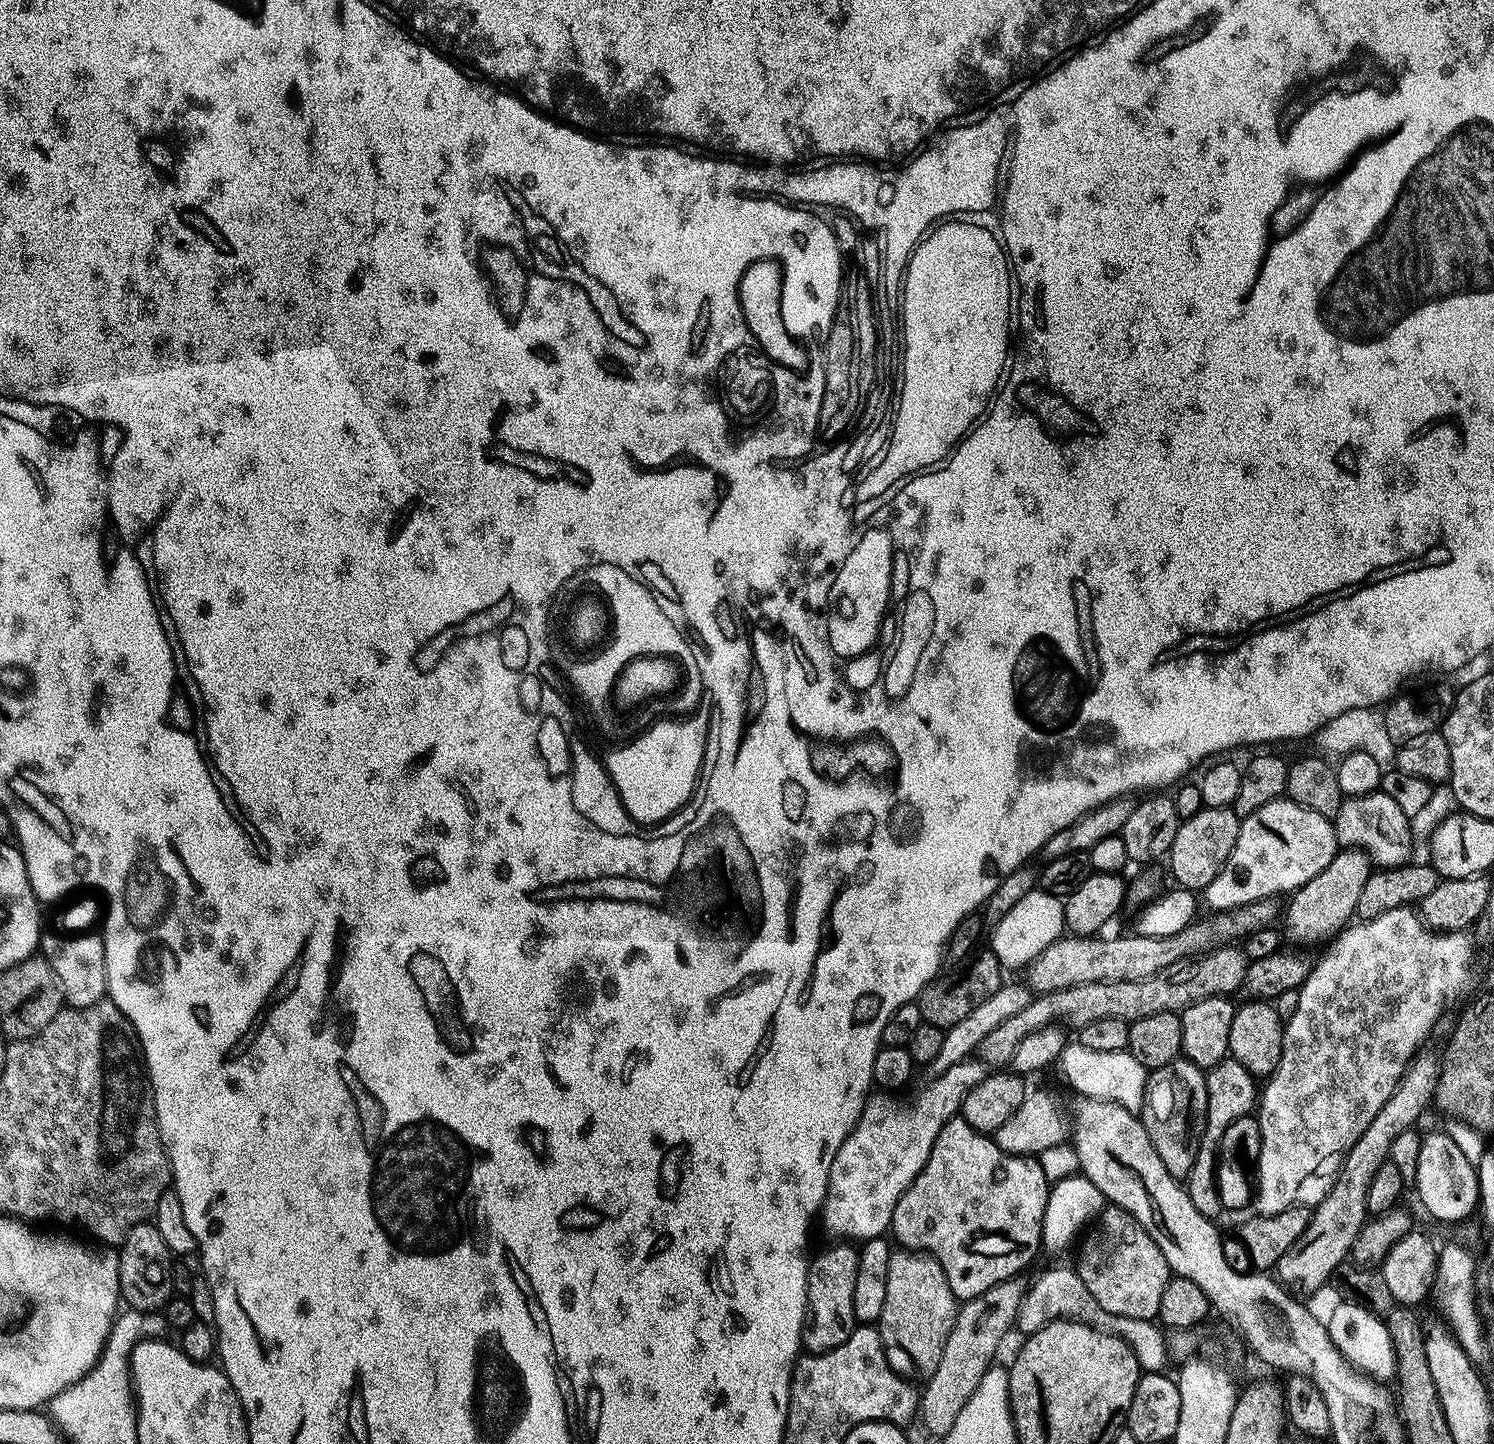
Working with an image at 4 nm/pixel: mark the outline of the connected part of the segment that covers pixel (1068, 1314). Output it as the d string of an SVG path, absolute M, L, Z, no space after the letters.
M1075 1267L1048 1268L1036 1281L1032 1280L1027 1285L1027 1292L1017 1312L1015 1327L1021 1328L1024 1334L1031 1334L1047 1324L1053 1324L1055 1320L1073 1320L1102 1334L1122 1338L1130 1346L1130 1350L1134 1350L1134 1358L1138 1358L1144 1372L1164 1372L1168 1362L1170 1363L1169 1341L1165 1333L1151 1320L1122 1318L1122 1314L1110 1314L1110 1310L1105 1310L1098 1303L1098 1298L1094 1298L1094 1294L1086 1290L1086 1282L1082 1282Z

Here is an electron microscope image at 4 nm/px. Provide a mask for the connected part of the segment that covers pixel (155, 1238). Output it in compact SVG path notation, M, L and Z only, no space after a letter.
M145 1222L134 1226L134 1230L130 1230L130 1234L126 1234L124 1241L118 1245L118 1251L121 1301L133 1312L160 1312L174 1296L172 1291L174 1254L166 1246L162 1234L158 1234L155 1223Z

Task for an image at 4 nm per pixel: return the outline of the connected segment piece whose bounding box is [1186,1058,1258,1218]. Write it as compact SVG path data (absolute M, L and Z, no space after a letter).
M1225 1058L1221 1064L1207 1069L1206 1072L1206 1094L1208 1095L1208 1117L1206 1118L1206 1130L1194 1158L1192 1172L1186 1179L1186 1187L1190 1194L1190 1202L1194 1202L1198 1214L1209 1218L1216 1218L1222 1212L1220 1202L1220 1190L1216 1187L1216 1170L1218 1167L1218 1153L1220 1151L1220 1139L1224 1131L1234 1122L1249 1115L1258 1104L1258 1080L1257 1077L1242 1066L1242 1062Z

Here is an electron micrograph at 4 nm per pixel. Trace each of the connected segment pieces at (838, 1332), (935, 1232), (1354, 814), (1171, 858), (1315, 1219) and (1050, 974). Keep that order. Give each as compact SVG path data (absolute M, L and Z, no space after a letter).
M832 1242L829 1248L813 1255L808 1262L808 1281L806 1282L806 1310L804 1325L800 1331L800 1343L808 1354L829 1352L846 1338L858 1326L854 1314L854 1282L858 1278L857 1245L852 1242Z
M957 1114L952 1117L952 1119L946 1121L942 1126L942 1130L938 1134L938 1138L934 1142L934 1146L930 1150L930 1158L926 1162L926 1166L922 1171L920 1171L918 1177L919 1183L915 1185L914 1193L916 1192L916 1197L913 1198L912 1204L905 1203L903 1205L902 1210L896 1211L894 1214L894 1218L892 1219L892 1227L890 1229L891 1235L896 1235L898 1239L901 1240L903 1247L905 1249L911 1250L913 1252L926 1252L928 1255L932 1256L940 1263L942 1266L942 1270L946 1274L946 1278L950 1282L950 1290L954 1290L954 1294L956 1295L957 1301L963 1302L965 1300L974 1300L976 1296L982 1295L982 1293L986 1290L990 1290L991 1287L998 1286L999 1283L1002 1283L1004 1280L1010 1280L1012 1277L1019 1277L1021 1273L1024 1271L1023 1268L1027 1266L1028 1263L1031 1262L1032 1259L1035 1258L1039 1252L1042 1252L1042 1237L1044 1234L1044 1211L1046 1210L1046 1206L1048 1205L1048 1193L1050 1191L1050 1181L1046 1178L1046 1174L1042 1170L1042 1166L1040 1165L1039 1159L1035 1156L1011 1156L1008 1152L1003 1152L1002 1149L996 1145L995 1139L991 1135L979 1132L978 1130L974 1130L969 1126L966 1121L964 1121L963 1116Z
M1379 790L1361 796L1349 796L1334 817L1336 843L1341 849L1358 848L1364 852L1377 869L1398 868L1409 863L1408 824L1410 817L1390 798Z
M1205 806L1198 810L1198 814L1194 814L1194 818L1181 820L1178 834L1174 834L1174 846L1166 857L1166 865L1179 887L1200 894L1210 886L1210 882L1214 882L1214 878L1218 878L1222 866L1226 866L1226 858L1230 858L1230 850L1234 850L1234 842L1238 842L1240 821L1241 817L1230 806Z
M1421 1050L1413 1056L1394 1094L1382 1106L1382 1110L1374 1114L1374 1122L1368 1124L1358 1142L1354 1142L1347 1156L1343 1157L1342 1167L1336 1173L1335 1182L1330 1186L1328 1193L1312 1208L1310 1226L1302 1234L1294 1251L1276 1263L1275 1279L1293 1293L1318 1291L1335 1274L1336 1267L1343 1260L1349 1259L1354 1242L1361 1239L1363 1232L1360 1231L1363 1230L1364 1224L1366 1228L1366 1221L1370 1216L1366 1206L1366 1190L1370 1190L1370 1182L1374 1182L1378 1166L1382 1166L1388 1160L1388 1151L1394 1138L1409 1131L1415 1125L1412 1123L1423 1114L1424 1107L1431 1102L1432 1096L1434 1100L1437 1095L1442 1060L1437 1053L1435 1056L1428 1051Z
M1275 899L1258 900L1254 904L1247 904L1241 908L1230 908L1227 912L1216 912L1212 914L1209 920L1197 919L1173 936L1138 936L1129 934L1129 936L1116 936L1113 940L1100 940L1104 938L1065 934L1050 946L1046 946L1046 950L1042 950L1042 954L1038 954L1038 958L1034 958L1032 963L1028 965L1026 984L1033 993L1043 994L1060 991L1063 988L1082 986L1084 983L1120 983L1123 980L1139 981L1150 979L1174 962L1195 958L1203 953L1211 952L1213 948L1219 948L1229 942L1239 941L1247 936L1249 932L1257 932L1259 928L1271 925L1275 921L1272 919L1275 916L1277 919L1278 916L1276 904Z

